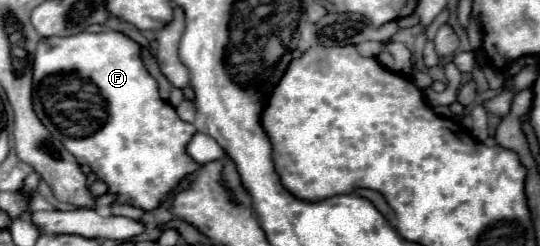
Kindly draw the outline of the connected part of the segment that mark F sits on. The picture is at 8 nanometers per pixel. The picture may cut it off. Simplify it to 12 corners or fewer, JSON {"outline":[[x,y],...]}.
{"outline":[[124,33],[40,39],[34,111],[152,211],[198,129]]}

